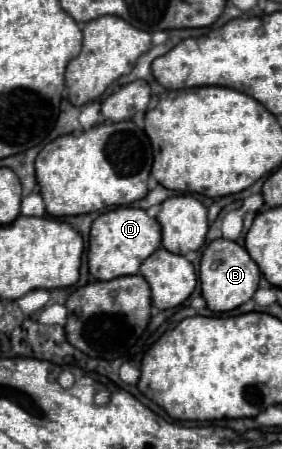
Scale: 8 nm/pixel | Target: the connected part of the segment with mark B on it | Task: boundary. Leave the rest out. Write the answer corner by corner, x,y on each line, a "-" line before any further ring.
218,238
208,244
200,262
200,282
202,282
202,296
212,312
228,312
238,308
240,304
248,302
260,282
260,268
250,258
246,248
238,246
232,240

